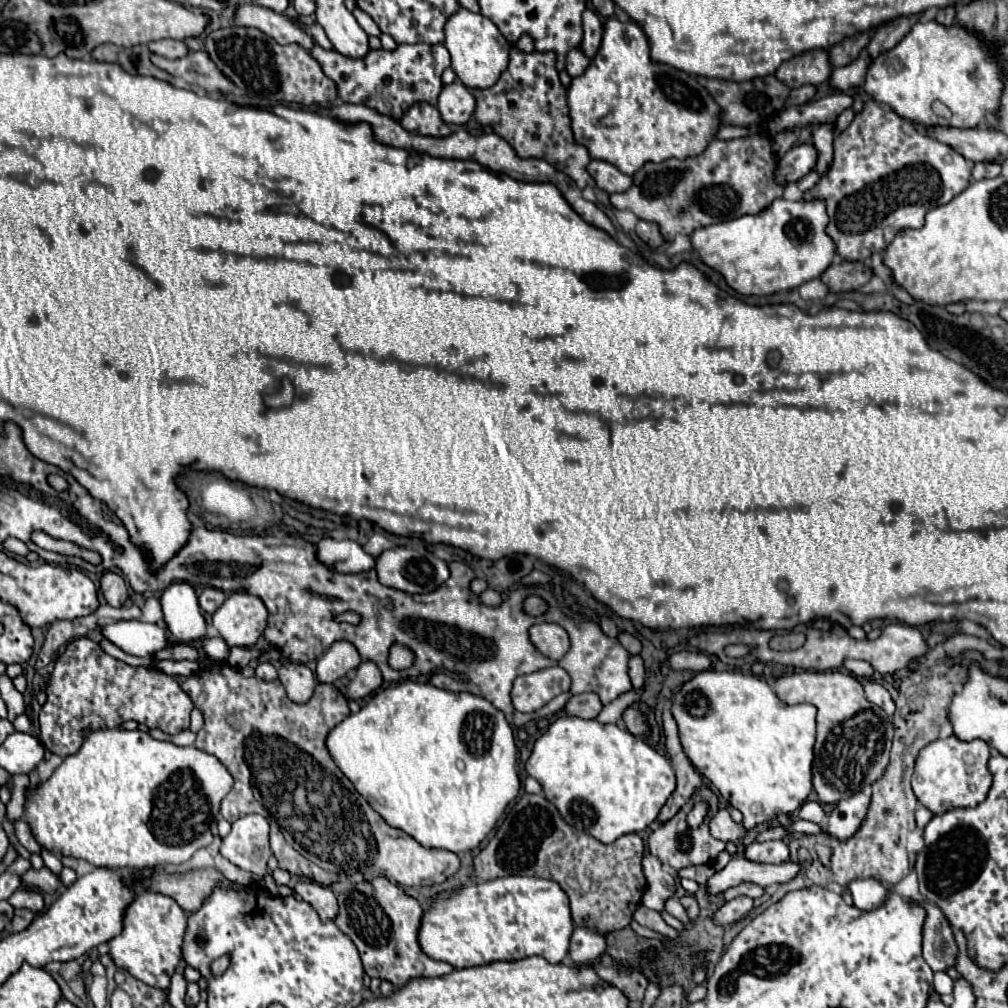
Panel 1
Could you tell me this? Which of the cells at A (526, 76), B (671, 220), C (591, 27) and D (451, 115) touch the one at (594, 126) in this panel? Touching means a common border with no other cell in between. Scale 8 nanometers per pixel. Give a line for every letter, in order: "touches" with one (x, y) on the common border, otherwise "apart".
A: touches (571, 127)
B: touches (673, 157)
C: touches (601, 40)
D: apart

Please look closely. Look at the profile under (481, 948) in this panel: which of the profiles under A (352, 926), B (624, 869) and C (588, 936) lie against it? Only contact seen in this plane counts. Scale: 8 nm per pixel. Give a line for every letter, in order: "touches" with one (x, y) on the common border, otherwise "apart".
A: touches (425, 952)
B: touches (541, 878)
C: touches (569, 942)

